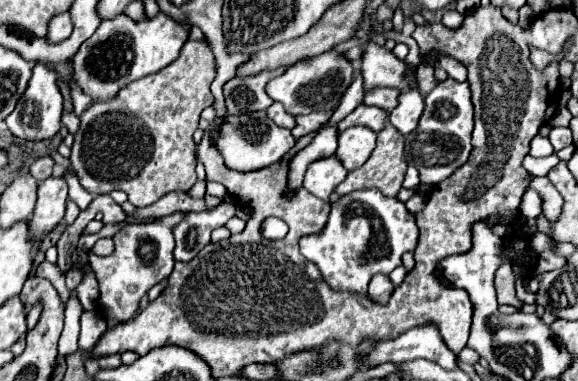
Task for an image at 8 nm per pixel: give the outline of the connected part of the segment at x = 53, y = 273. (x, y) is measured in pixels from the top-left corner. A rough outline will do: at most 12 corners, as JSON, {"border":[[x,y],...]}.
{"border":[[45,260],[37,268],[36,275],[53,284],[62,302],[70,297],[65,286],[65,274],[57,264]]}

